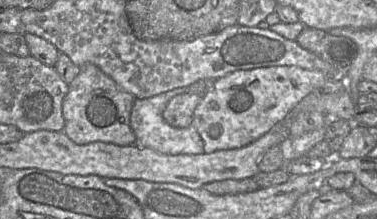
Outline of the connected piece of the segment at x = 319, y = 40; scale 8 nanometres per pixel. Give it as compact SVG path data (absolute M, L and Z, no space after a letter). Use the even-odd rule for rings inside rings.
M305 27L296 41L335 68L346 68L357 52L356 44L351 39L321 29Z

